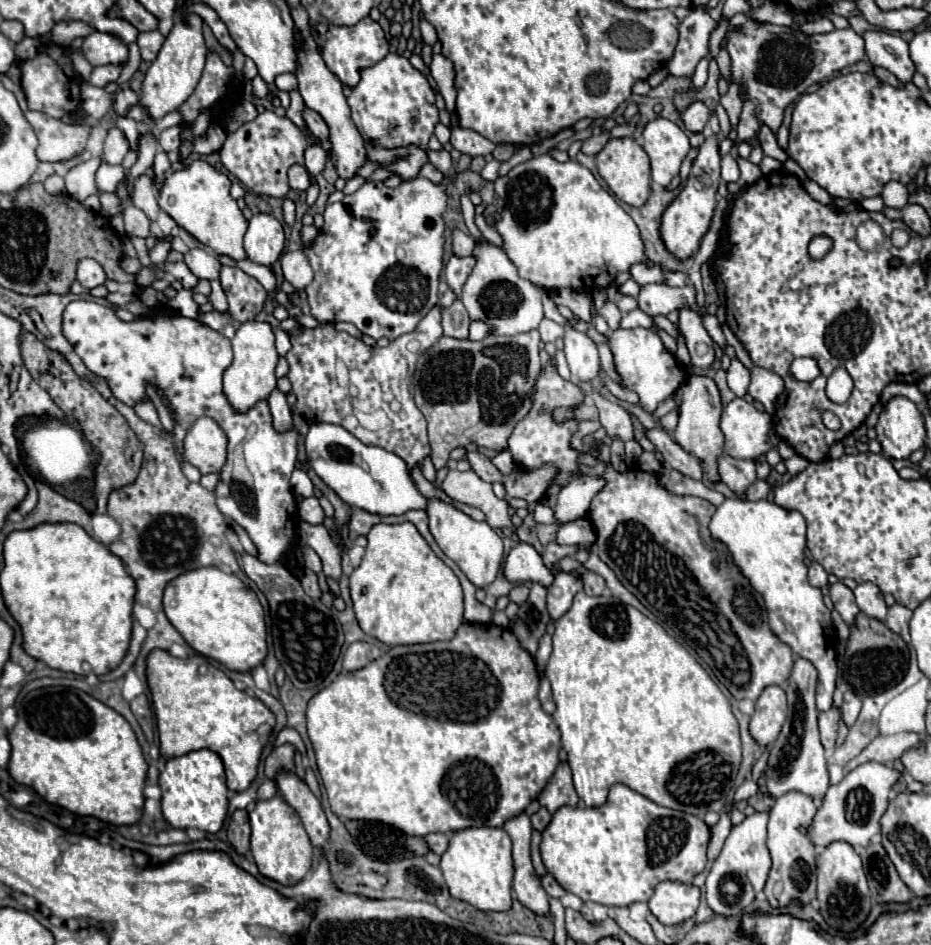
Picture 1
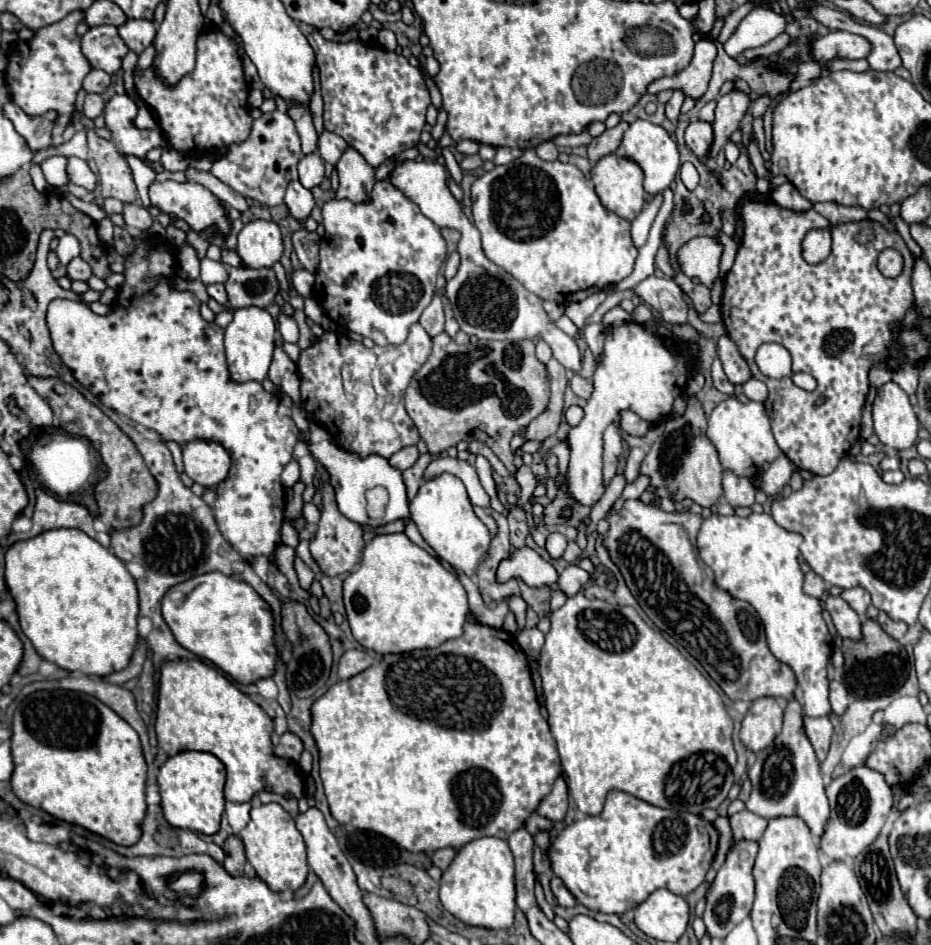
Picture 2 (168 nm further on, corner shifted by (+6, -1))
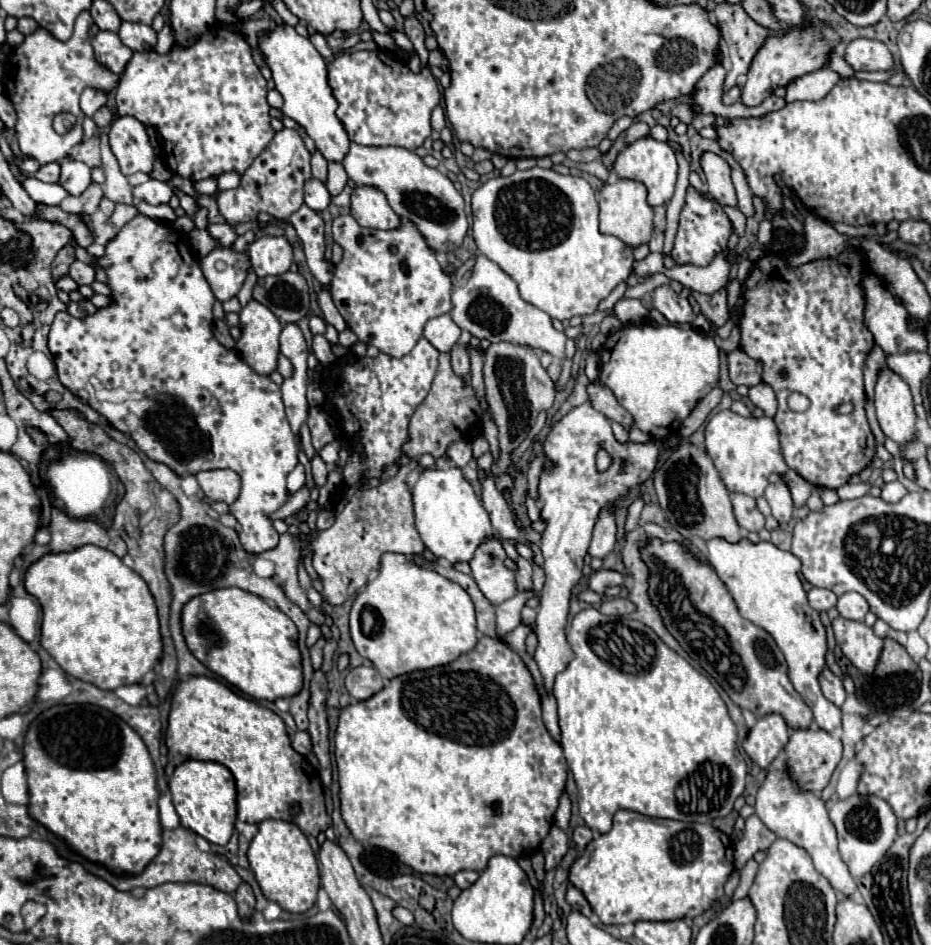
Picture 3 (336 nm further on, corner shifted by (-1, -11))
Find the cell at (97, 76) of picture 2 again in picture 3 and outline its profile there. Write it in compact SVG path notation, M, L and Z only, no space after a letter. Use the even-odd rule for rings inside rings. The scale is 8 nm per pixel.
M87 88L87 90L81 94L81 112L91 118L91 116L105 104L105 100L107 100L107 96L105 96L103 92L93 90L93 88Z

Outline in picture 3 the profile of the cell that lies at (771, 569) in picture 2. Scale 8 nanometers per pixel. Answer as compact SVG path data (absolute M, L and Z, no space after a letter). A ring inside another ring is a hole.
M713 538L707 542L707 560L731 592L739 614L767 630L781 648L789 664L789 678L795 690L813 710L815 724L825 732L833 732L837 726L841 726L841 710L823 696L817 680L819 672L825 668L827 638L819 612L811 610L801 578L797 576L801 568L799 558L795 558L791 552L779 550L771 542L751 544L749 540L741 540L731 544L721 538Z

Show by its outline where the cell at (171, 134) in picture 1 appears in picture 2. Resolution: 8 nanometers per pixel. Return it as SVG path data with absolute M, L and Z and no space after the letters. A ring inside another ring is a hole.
M116 94L104 108L106 128L112 132L112 144L122 156L146 156L152 148L166 146L161 131L138 130L134 126L136 104L128 94Z

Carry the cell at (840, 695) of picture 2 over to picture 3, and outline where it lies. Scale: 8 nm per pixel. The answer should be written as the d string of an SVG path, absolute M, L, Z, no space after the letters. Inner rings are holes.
M827 668L821 670L821 674L819 674L819 684L821 684L821 690L823 690L823 694L825 694L827 700L831 700L831 702L837 704L837 706L843 706L843 702L845 702L843 682L841 682L831 670L827 670Z

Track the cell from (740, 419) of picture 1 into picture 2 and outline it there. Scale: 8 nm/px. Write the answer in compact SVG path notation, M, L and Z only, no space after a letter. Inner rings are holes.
M728 398L724 402L720 402L712 414L708 416L708 432L706 436L712 440L712 444L716 446L718 454L720 454L720 462L724 470L732 470L738 476L746 476L746 478L754 478L764 462L770 464L772 460L776 460L782 450L778 448L772 430L770 430L770 418L764 410L762 402L746 402L742 404L738 398Z

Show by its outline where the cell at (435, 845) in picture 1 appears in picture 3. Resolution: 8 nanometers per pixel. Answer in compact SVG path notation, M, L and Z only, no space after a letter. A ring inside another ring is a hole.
M461 870L461 872L457 872L457 874L453 876L455 884L457 884L461 890L465 890L467 886L471 886L471 882L475 882L475 878L479 878L479 874L473 872L473 870Z

